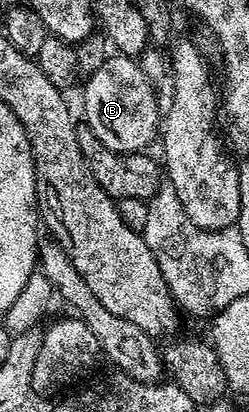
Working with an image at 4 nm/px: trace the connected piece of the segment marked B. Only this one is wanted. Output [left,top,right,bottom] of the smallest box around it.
[83,54,161,152]

